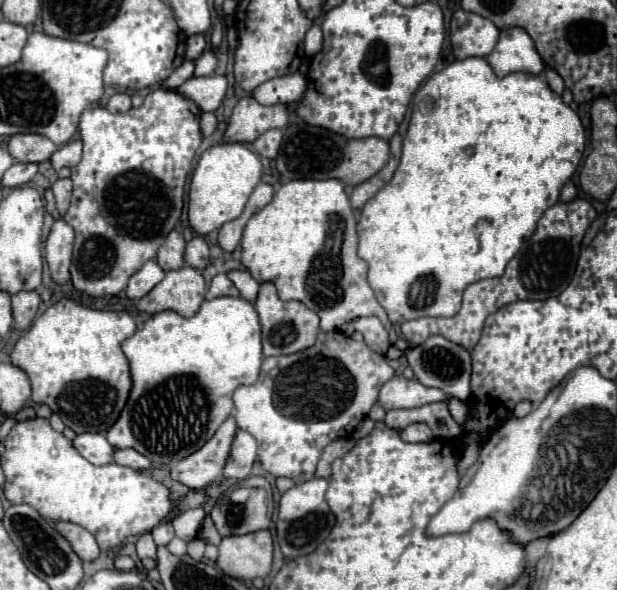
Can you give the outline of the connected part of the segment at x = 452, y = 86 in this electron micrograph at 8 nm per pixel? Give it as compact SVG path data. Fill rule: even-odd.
M465 58L449 64L441 72L433 74L413 96L413 112L409 120L409 130L403 140L403 154L401 162L395 170L395 176L373 200L369 200L363 210L357 224L359 232L359 256L369 264L369 286L373 288L379 304L387 310L391 322L407 322L423 316L455 316L461 308L461 294L467 284L483 280L483 278L495 278L501 276L507 262L519 252L523 246L523 240L529 238L539 218L547 208L559 202L559 192L565 186L565 182L573 176L577 170L585 150L585 128L581 124L581 118L561 100L559 94L555 94L549 84L541 76L533 76L527 72L511 72L509 76L495 76L491 66L485 58Z

